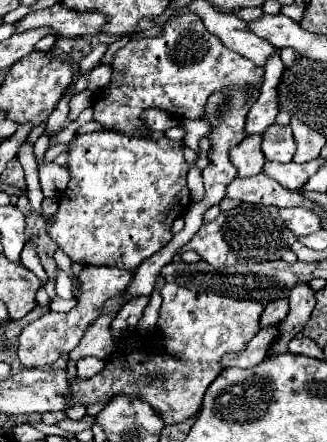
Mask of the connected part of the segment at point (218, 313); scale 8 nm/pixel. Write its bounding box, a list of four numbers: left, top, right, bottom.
[71,282,265,424]

